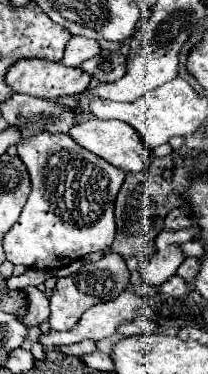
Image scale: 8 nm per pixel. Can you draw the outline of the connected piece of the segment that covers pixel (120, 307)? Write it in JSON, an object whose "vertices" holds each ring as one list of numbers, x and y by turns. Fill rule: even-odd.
{"vertices":[[125,290,113,302,103,302,87,310,73,330,67,330,67,332,51,330,51,334,43,334,39,342,47,350,51,350,57,344,75,344,85,338,97,342,101,338,113,336,117,332,117,326,139,316,139,308,143,306,143,302,145,302,143,296]]}

